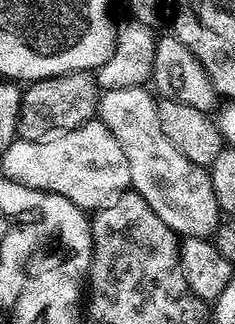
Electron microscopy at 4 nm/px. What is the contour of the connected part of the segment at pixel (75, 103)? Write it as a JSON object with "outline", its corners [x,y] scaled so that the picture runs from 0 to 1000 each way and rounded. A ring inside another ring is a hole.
{"outline":[[[387,222],[268,225],[140,250],[98,278],[68,395],[89,435],[179,435],[251,407],[277,410],[396,370],[417,349],[417,265]]]}

